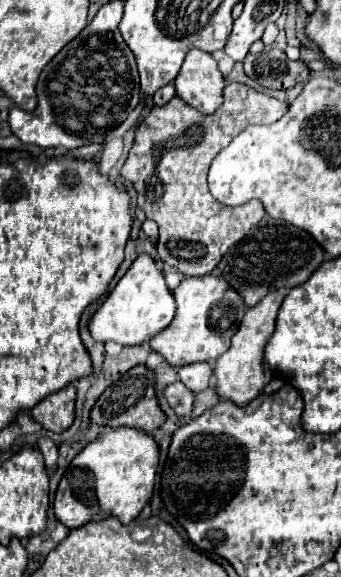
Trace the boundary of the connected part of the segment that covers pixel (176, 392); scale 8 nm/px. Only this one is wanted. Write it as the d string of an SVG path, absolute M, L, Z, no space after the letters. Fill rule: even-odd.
M182 381L172 383L166 391L164 391L168 403L172 405L172 409L176 411L176 415L190 415L192 407L194 407L194 393L186 391L186 385Z

